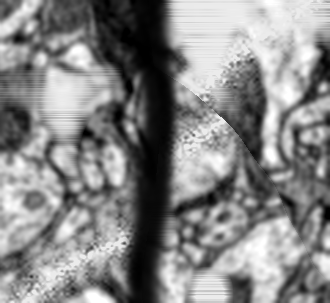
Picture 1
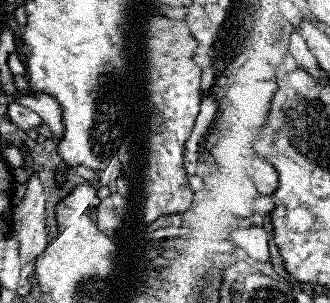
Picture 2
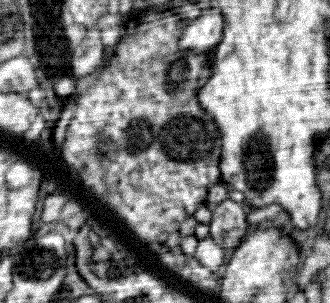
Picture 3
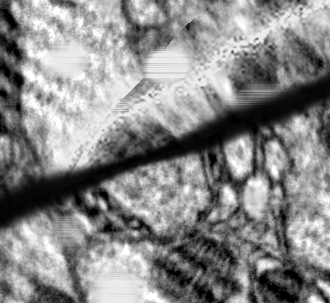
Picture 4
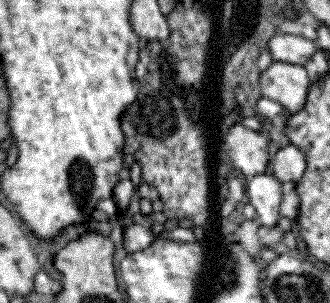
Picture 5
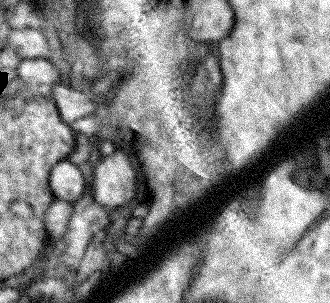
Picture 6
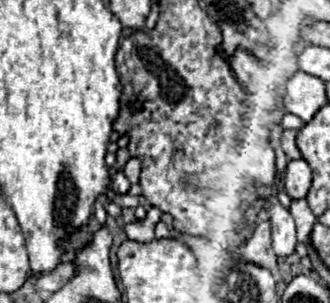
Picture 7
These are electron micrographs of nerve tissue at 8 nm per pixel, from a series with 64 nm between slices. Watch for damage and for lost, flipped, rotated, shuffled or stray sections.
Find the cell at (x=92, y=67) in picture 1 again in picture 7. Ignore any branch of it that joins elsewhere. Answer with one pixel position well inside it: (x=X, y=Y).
(x=320, y=61)

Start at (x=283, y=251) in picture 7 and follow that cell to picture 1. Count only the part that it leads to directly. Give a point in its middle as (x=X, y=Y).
(x=93, y=177)

